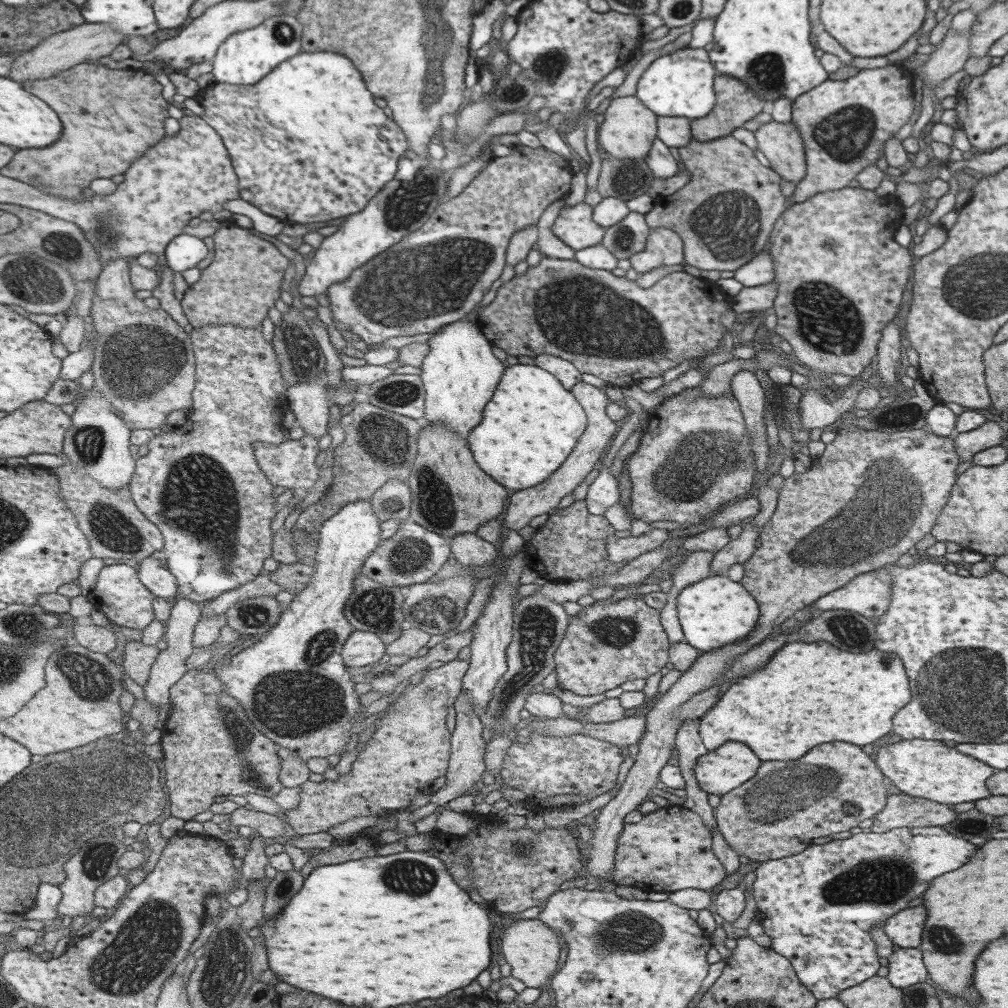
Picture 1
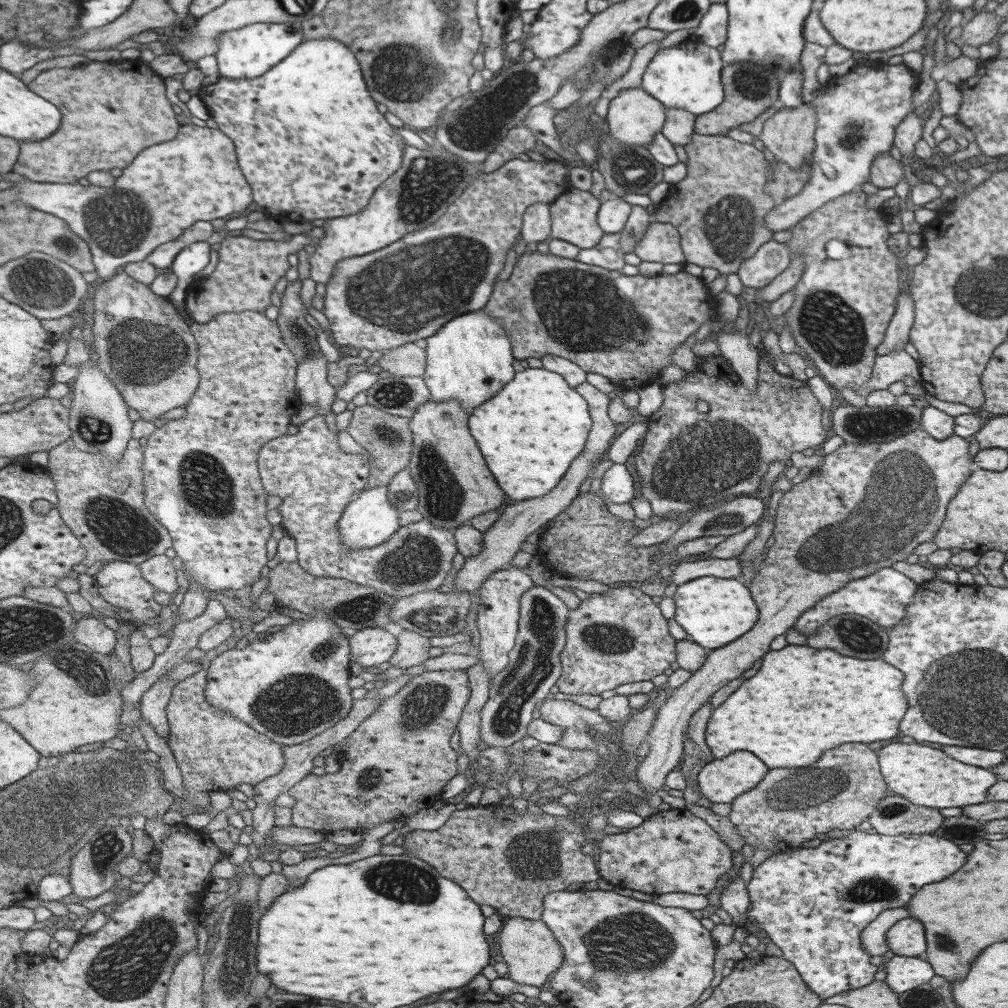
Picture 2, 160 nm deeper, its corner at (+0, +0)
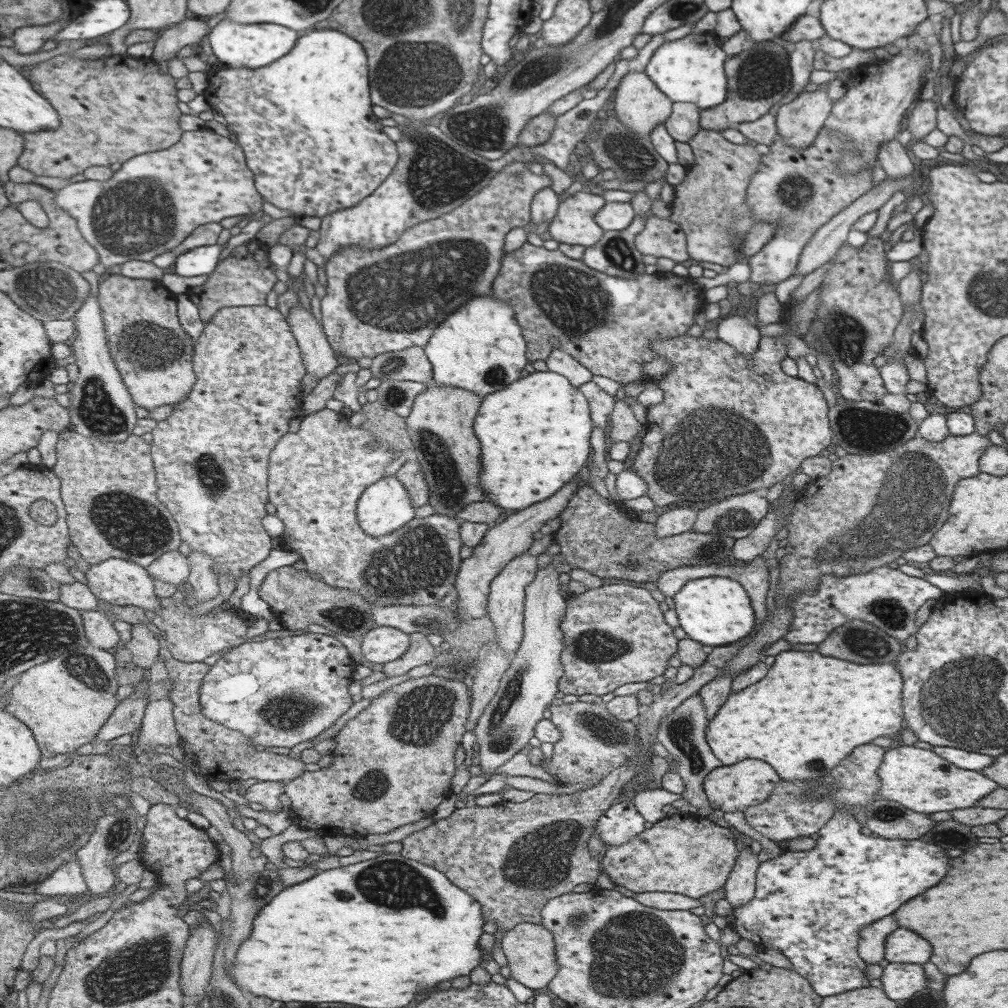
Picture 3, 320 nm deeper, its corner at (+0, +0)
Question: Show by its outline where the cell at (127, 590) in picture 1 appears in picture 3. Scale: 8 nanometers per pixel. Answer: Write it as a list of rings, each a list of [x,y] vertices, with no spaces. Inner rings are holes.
[[[111,558],[101,564],[91,565],[85,574],[88,585],[101,601],[117,606],[138,606],[149,615],[159,609],[159,598],[155,594],[155,582],[149,570],[123,558]]]

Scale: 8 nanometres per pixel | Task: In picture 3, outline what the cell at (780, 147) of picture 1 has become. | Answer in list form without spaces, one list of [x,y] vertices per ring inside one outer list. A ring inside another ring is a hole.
[[[826,85],[802,90],[777,109],[774,116],[777,137],[792,147],[809,146],[825,125],[829,110],[832,108]]]

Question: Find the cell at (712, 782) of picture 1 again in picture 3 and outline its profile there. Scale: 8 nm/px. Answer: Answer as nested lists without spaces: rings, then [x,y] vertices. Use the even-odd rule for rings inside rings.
[[[747,760],[747,762],[736,762],[731,766],[722,764],[714,768],[705,775],[702,787],[713,811],[743,813],[747,807],[755,807],[755,804],[766,800],[778,782],[780,782],[780,778],[771,766],[765,762],[759,762],[759,760]]]

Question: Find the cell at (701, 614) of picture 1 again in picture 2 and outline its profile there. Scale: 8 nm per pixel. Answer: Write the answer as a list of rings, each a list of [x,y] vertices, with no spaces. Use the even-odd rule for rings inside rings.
[[[702,576],[677,585],[672,596],[675,612],[672,618],[689,636],[689,641],[705,648],[718,649],[751,630],[757,620],[757,608],[749,590],[733,578]]]

